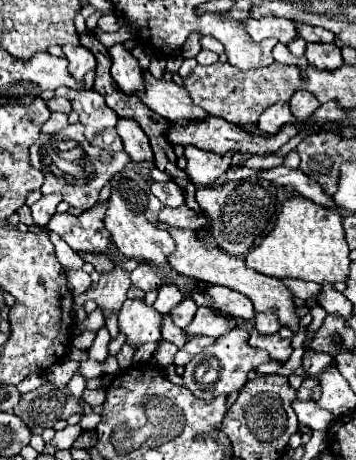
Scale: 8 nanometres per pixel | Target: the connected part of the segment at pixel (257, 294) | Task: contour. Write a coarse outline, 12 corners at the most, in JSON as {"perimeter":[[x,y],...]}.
{"perimeter":[[172,233],[170,265],[186,277],[246,295],[258,313],[274,311],[298,333],[296,297],[260,275],[218,251],[214,237]]}

